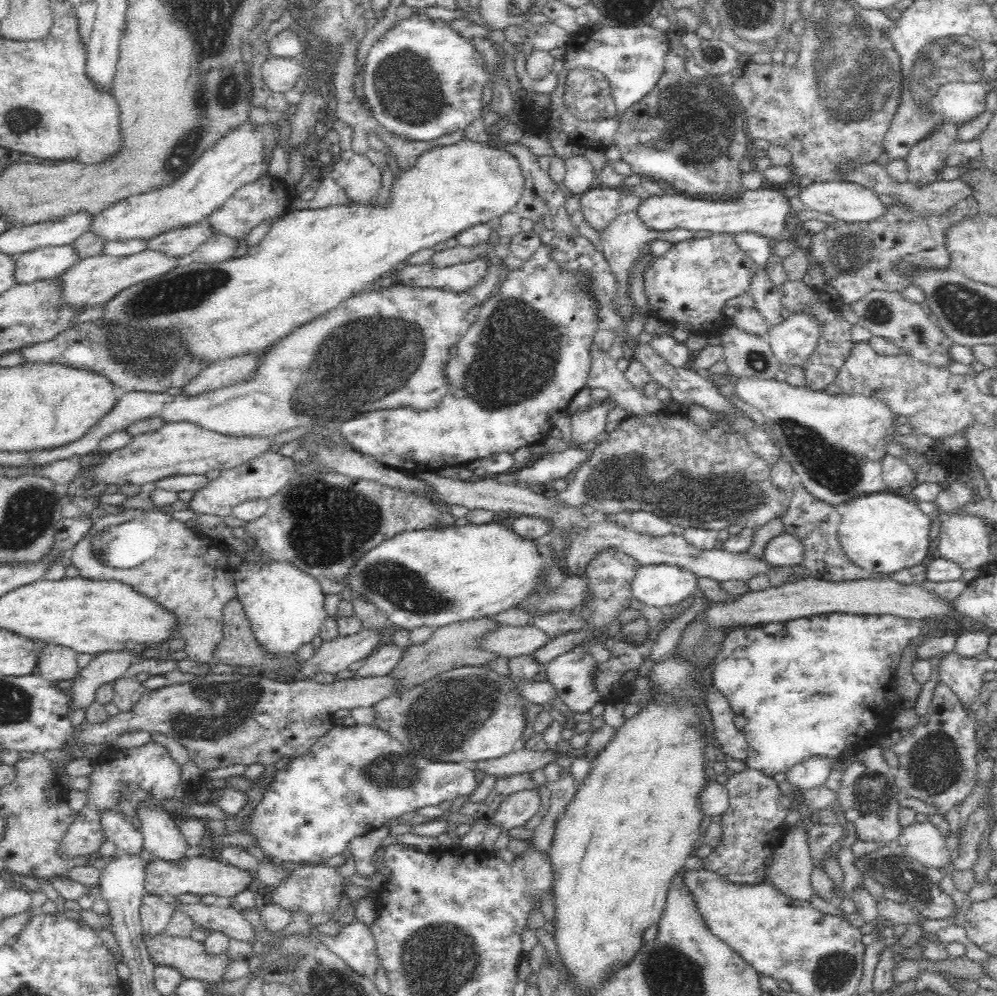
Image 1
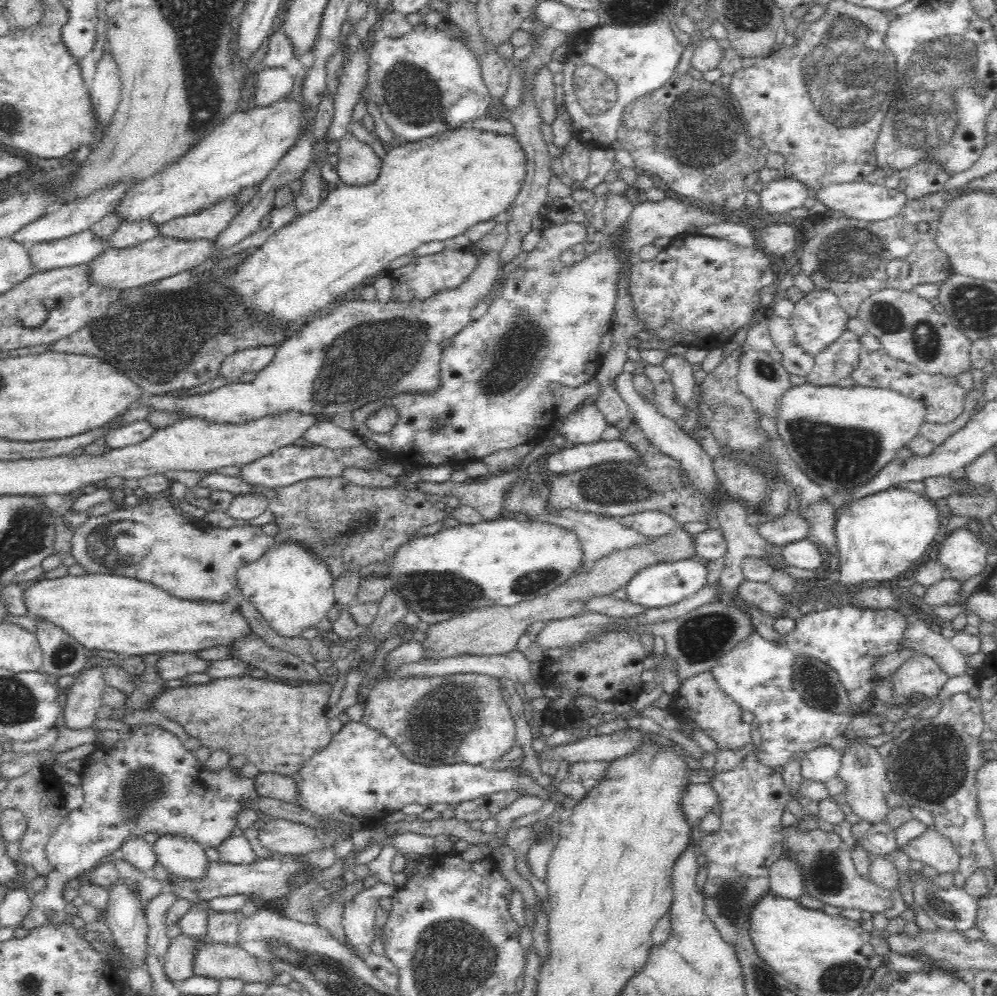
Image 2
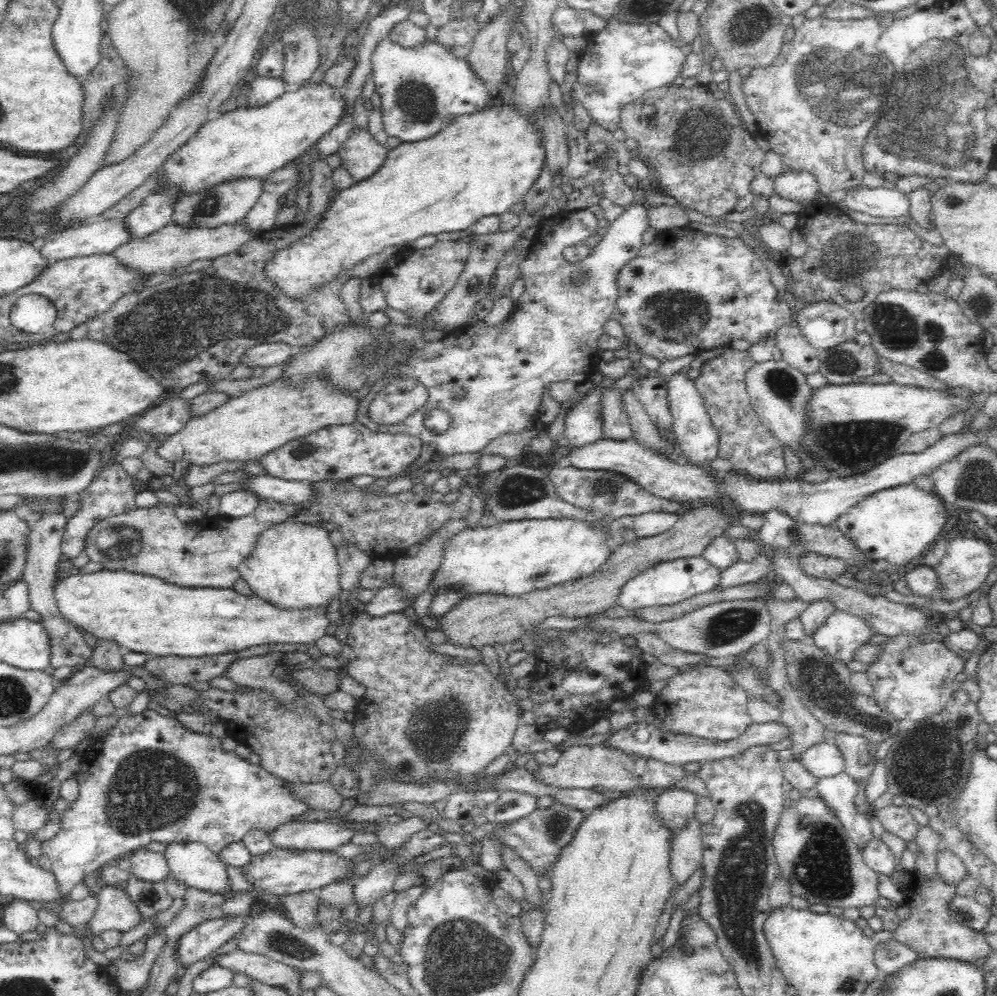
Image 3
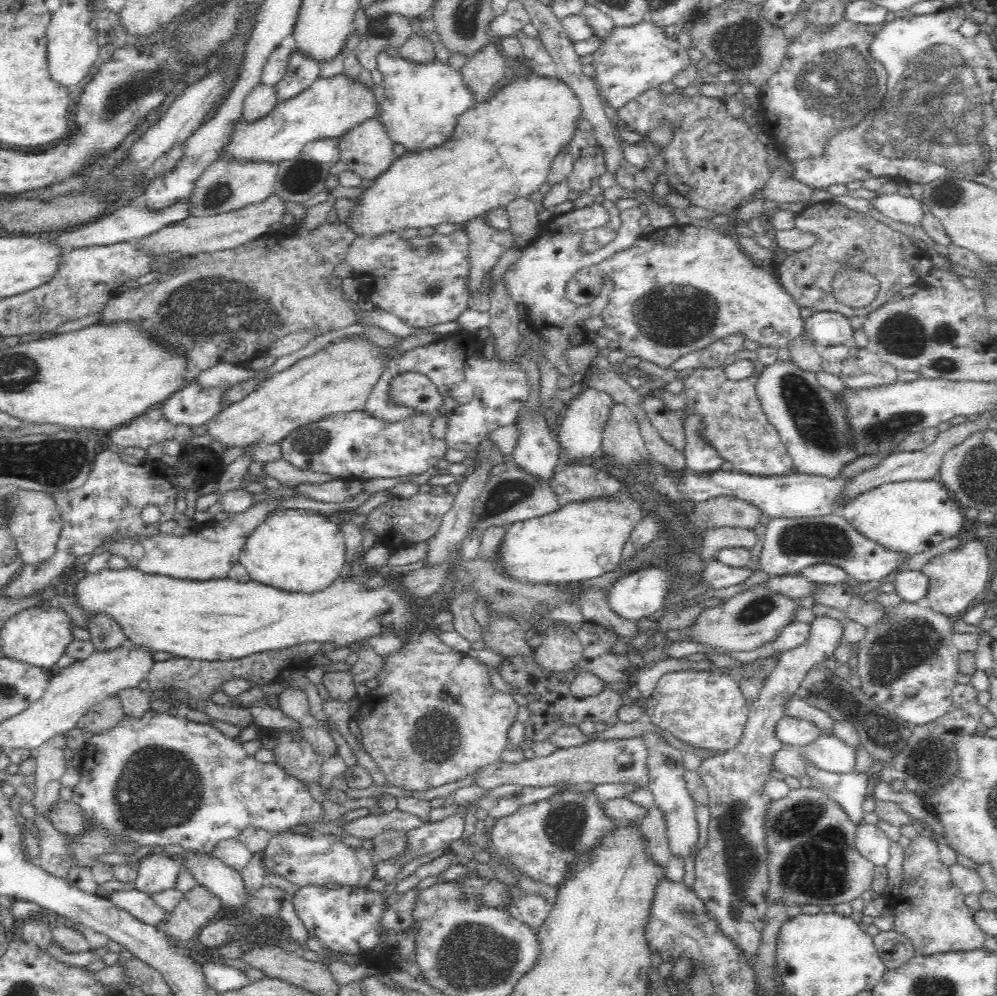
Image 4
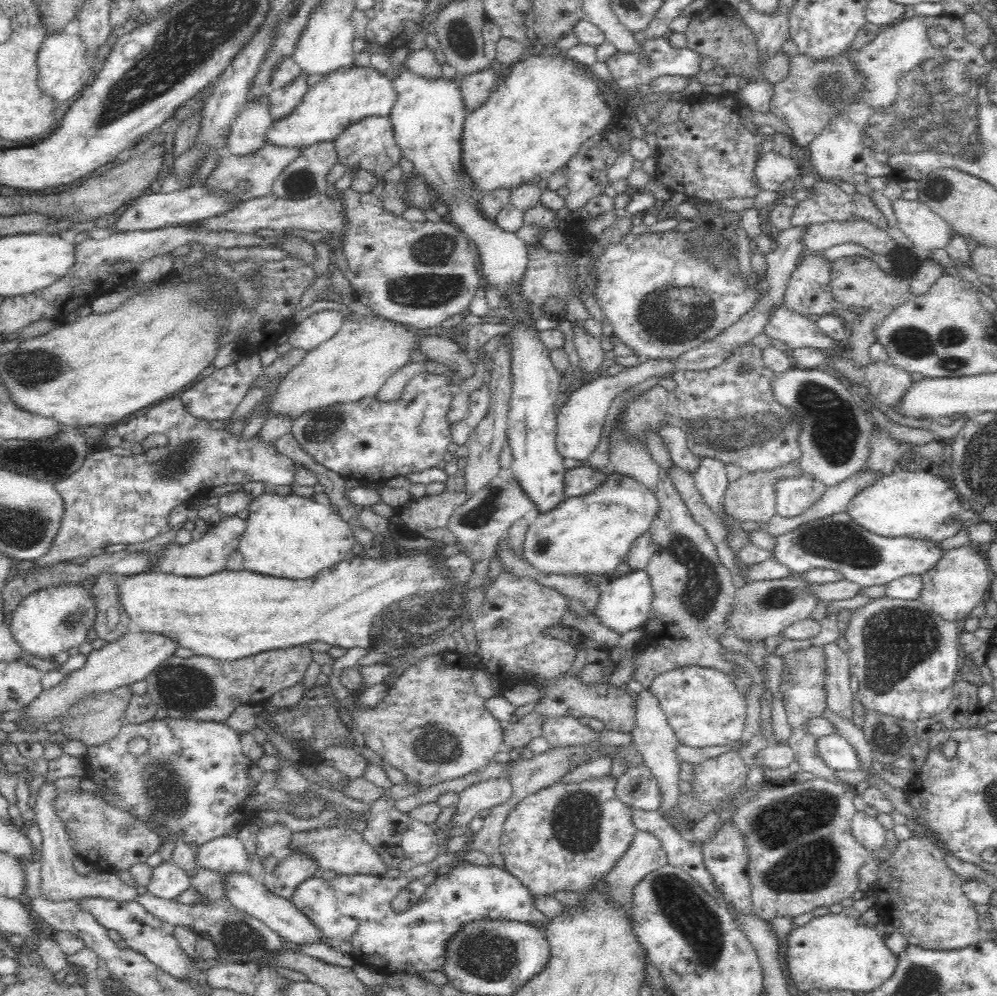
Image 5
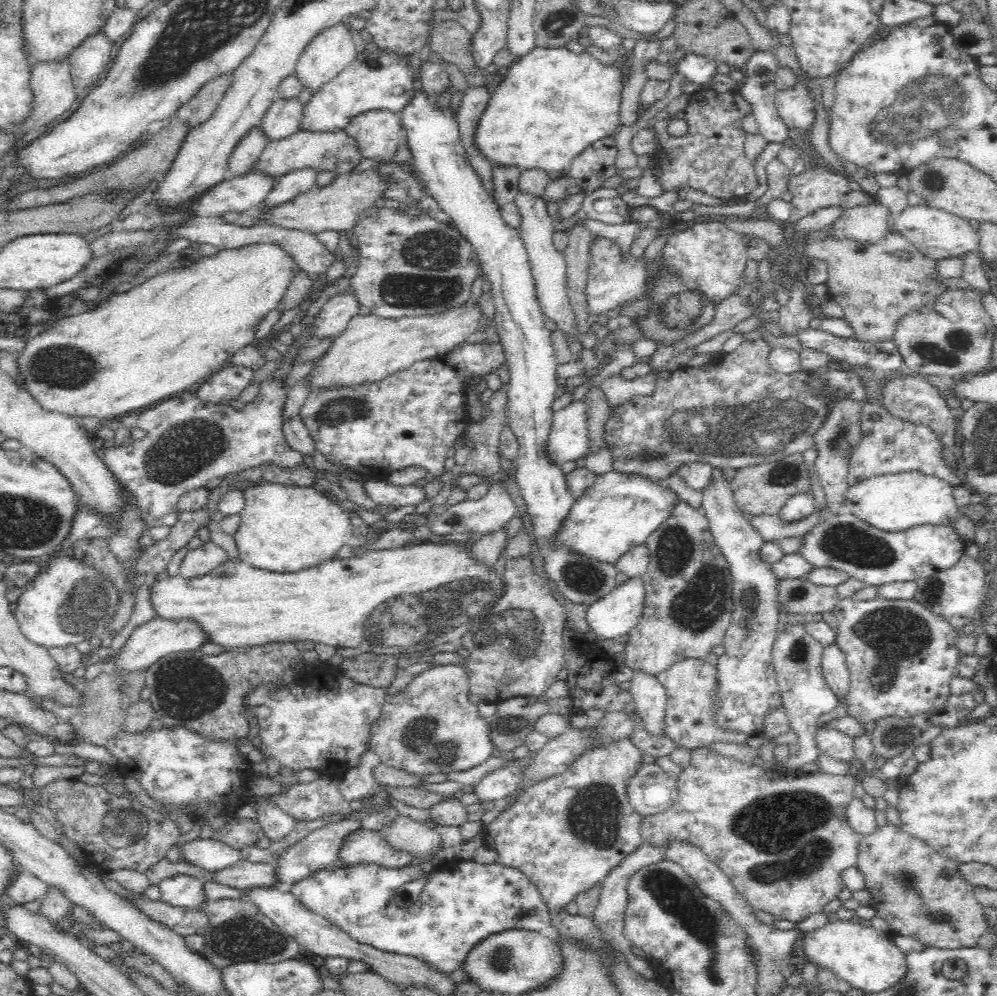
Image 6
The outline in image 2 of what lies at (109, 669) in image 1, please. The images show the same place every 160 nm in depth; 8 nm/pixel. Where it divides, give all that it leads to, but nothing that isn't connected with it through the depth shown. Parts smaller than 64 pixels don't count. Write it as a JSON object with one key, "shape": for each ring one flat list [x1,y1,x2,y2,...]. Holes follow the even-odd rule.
{"shape":[[89,665,75,676,75,680,68,692,68,703,62,712,60,725,70,731,90,731,96,722,98,710,103,706,103,690,106,684,101,675,101,667]]}

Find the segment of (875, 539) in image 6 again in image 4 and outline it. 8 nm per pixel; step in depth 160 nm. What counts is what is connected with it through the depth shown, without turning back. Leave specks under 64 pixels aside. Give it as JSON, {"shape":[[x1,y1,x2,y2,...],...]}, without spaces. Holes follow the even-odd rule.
{"shape":[[832,512,810,518,771,518,766,524,758,568,770,576,798,575,818,563,839,566,856,582,878,582,896,574,910,560,908,553,892,550,859,533,842,513]]}

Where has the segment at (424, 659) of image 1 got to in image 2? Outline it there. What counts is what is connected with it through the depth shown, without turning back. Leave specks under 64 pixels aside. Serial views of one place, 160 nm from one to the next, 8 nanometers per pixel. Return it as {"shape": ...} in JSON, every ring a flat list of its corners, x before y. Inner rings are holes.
{"shape":[[678,524,666,534,647,538,641,543,613,550,588,565,584,572,574,575,550,592,512,606,481,606,461,612,448,620,431,624,426,632,424,658,446,658,465,655,499,655,516,648,528,626,534,622,550,622,580,615,588,608,592,598,612,597,625,588,630,579,647,566,657,562,674,562,697,556,696,535]]}

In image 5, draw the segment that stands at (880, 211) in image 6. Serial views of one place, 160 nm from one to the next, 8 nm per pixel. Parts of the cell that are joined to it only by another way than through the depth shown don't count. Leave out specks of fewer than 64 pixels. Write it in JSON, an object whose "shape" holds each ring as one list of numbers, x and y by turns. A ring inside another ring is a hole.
{"shape":[[865,218,812,225,805,235,805,246,811,254,820,254,846,243,854,243,874,254,887,256,896,246,885,230]]}

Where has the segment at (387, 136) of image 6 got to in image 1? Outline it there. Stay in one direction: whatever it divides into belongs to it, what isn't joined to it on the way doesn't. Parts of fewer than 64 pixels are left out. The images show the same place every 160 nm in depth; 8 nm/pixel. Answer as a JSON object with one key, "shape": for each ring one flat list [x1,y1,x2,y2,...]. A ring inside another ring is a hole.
{"shape":[[352,148,341,152,341,158,333,164,330,176,345,190,348,199,354,199,355,202,370,203,372,199,378,196,378,190,381,186,381,168,374,165,370,158,360,154]]}

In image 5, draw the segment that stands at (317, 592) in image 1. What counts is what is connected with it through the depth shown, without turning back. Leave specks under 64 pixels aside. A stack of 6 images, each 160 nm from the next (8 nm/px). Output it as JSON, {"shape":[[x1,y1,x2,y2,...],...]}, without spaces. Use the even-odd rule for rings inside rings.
{"shape":[[268,489,250,499,247,509,248,518,238,546,246,570,275,577,305,579,347,558,346,553,355,544,352,529,348,521,342,520,336,505,326,506,300,494,276,494]]}

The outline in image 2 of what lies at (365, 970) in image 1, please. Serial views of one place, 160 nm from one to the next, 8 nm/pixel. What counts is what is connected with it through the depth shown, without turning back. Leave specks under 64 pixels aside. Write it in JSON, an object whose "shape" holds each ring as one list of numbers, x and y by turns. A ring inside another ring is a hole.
{"shape":[[377,881,369,888,360,890,354,898,350,898,344,906,343,927,348,942,346,946,353,948,359,956,366,957,372,942,377,938,374,931,374,918,378,910,378,902,382,896,392,897,396,893,394,884]]}

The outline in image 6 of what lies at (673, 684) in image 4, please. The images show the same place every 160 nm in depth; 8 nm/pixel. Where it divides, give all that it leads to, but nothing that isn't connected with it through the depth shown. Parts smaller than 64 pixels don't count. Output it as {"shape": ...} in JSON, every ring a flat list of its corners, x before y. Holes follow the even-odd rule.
{"shape":[[685,658,668,666,657,674,658,681,665,687,666,708,664,732,676,745,690,750,708,746,711,742,732,741,745,745,749,736,718,731,711,718,711,703,716,690,716,669,713,659]]}

